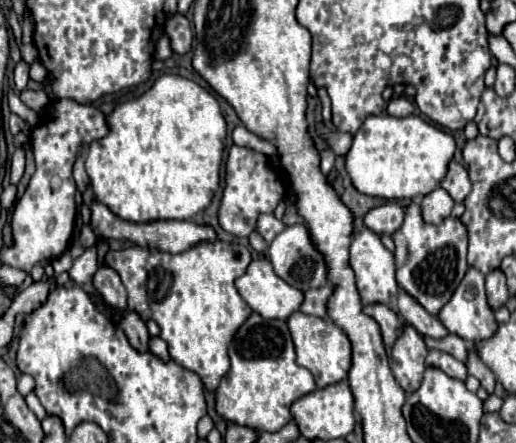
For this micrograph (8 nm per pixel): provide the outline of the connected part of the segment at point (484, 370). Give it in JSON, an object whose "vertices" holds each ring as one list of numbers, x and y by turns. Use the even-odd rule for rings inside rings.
{"vertices":[[470,347,470,349,468,349,466,367,468,367,468,373,470,373,470,375,474,375,474,377,480,381,480,385,482,385,488,393,494,393,496,377,494,377,494,373,490,371,490,367,488,367,480,357,478,357,478,353,476,353,476,349,474,349,474,347]]}

